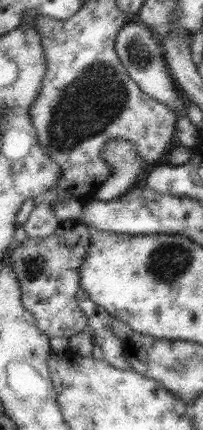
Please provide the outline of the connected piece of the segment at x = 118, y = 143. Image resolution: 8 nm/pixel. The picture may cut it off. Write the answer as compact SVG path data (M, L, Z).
M107 140L102 158L110 167L108 178L96 189L94 199L109 201L127 193L147 172L144 161L125 140Z

